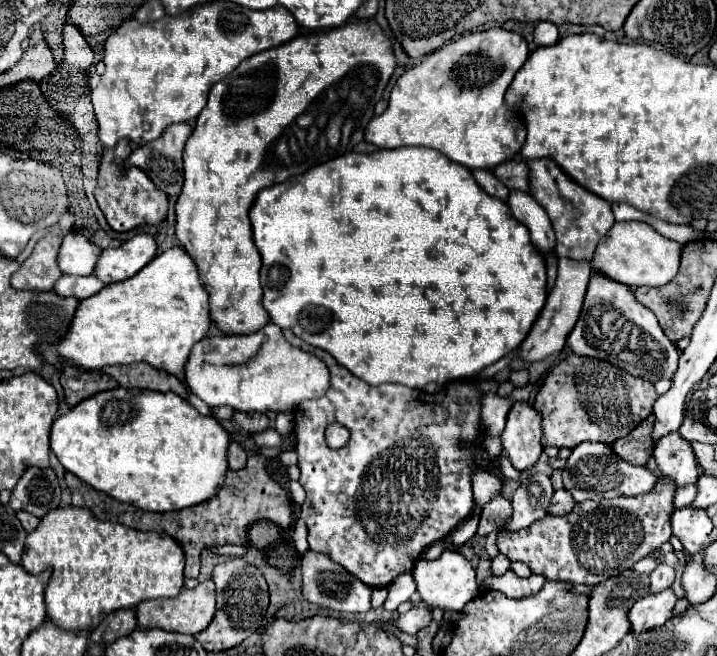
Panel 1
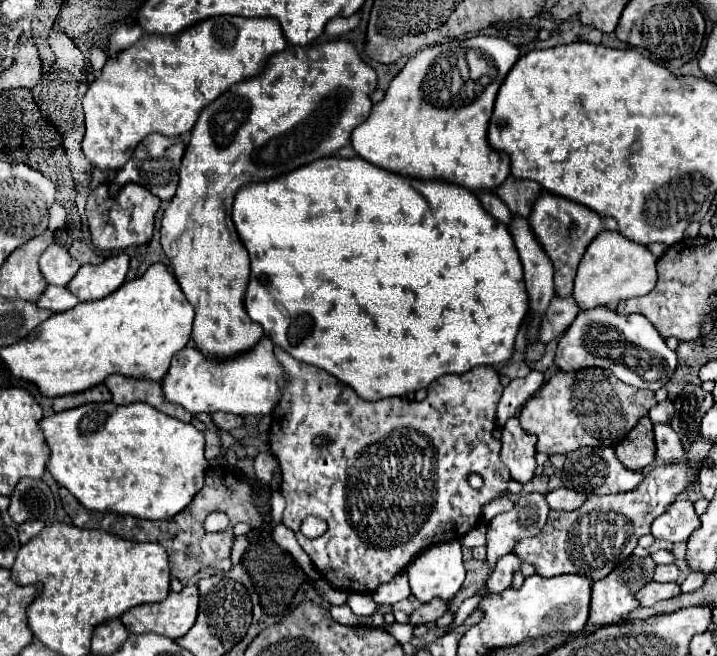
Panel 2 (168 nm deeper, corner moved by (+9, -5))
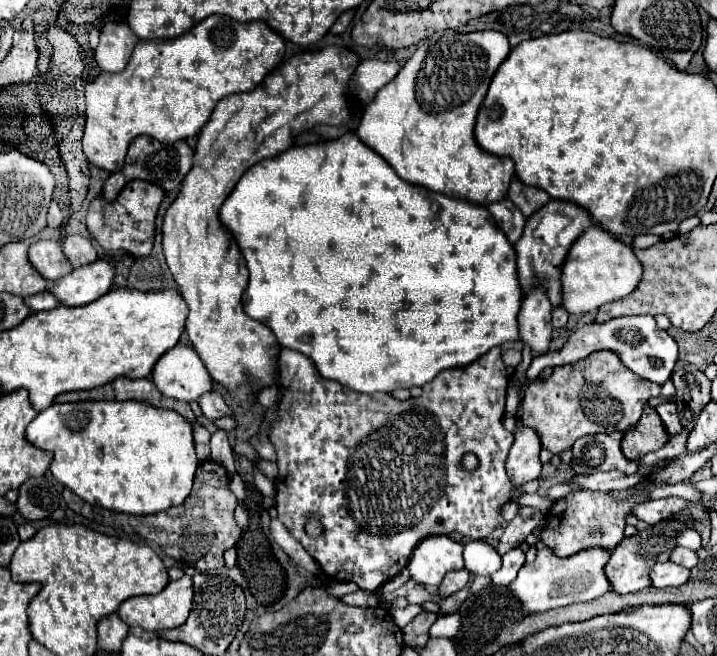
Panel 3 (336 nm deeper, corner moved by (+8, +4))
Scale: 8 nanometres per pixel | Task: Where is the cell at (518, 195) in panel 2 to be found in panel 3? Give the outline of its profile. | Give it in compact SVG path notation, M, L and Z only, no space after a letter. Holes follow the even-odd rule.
M514 177L514 181L510 183L510 197L508 199L522 211L524 217L530 217L532 213L542 209L550 201L550 195L546 195L538 187L524 185L520 179Z

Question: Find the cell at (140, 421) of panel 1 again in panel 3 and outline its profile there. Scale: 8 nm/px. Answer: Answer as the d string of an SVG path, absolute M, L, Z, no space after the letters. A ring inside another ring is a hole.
M142 401L54 403L30 421L26 439L38 449L54 453L50 465L54 479L74 491L80 499L110 511L132 515L154 515L172 505L182 505L190 495L198 467L192 425L172 409L154 409Z

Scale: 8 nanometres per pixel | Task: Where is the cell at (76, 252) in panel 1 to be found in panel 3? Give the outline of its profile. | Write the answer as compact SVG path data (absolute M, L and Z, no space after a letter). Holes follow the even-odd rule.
M36 241L28 249L28 261L44 279L58 279L72 271L58 241Z

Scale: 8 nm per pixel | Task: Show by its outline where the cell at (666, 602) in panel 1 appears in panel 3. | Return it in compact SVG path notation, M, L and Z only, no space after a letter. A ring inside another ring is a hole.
M666 561L666 563L658 563L654 565L652 573L652 585L654 587L660 587L660 589L666 589L666 587L680 587L688 581L690 577L690 571L682 565L676 565L672 561Z

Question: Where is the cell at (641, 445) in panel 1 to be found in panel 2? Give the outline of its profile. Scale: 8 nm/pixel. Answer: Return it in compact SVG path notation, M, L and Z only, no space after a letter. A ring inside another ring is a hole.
M641 418L637 426L615 446L615 454L623 466L629 470L643 470L655 460L653 424L649 418Z

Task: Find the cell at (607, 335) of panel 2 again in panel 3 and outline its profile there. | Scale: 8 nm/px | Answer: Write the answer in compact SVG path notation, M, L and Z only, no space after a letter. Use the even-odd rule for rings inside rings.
M638 315L638 317L618 317L614 321L602 323L602 325L584 325L580 329L576 329L570 339L566 341L566 345L560 351L552 351L546 355L538 355L532 359L526 375L528 381L534 381L542 369L546 367L558 367L558 365L566 365L566 363L574 363L582 357L588 357L594 351L600 349L612 349L614 353L618 353L618 357L622 359L622 363L632 369L636 375L654 381L658 385L664 385L670 379L670 373L678 361L678 345L676 341L662 329L656 327L654 317L650 315Z

